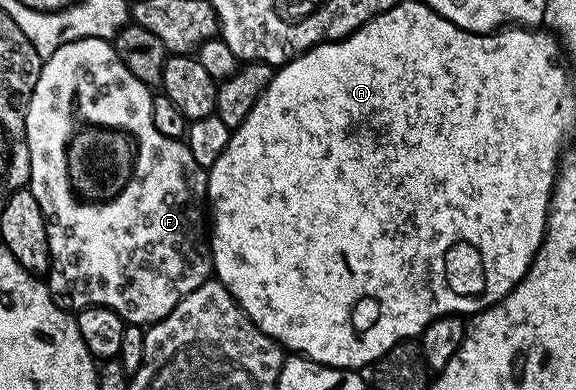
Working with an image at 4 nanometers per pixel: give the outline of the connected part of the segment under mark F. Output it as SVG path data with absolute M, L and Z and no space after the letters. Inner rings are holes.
M78 39L57 48L50 58L43 61L26 113L26 139L30 153L28 188L32 196L36 196L36 204L40 204L40 212L44 212L50 249L48 285L55 304L67 312L77 312L85 306L107 306L128 324L146 328L166 318L168 312L172 312L172 308L188 296L188 292L196 292L200 284L211 281L208 218L204 213L208 206L207 167L192 160L192 152L185 141L165 138L156 132L156 124L152 124L151 87L128 72L109 41ZM78 118L94 118L94 122L114 122L114 126L126 126L126 130L134 130L134 134L138 134L138 142L142 142L138 178L134 178L134 186L118 198L118 206L78 206L78 202L70 198L62 146L66 146L66 134L74 130L74 122L78 122Z

